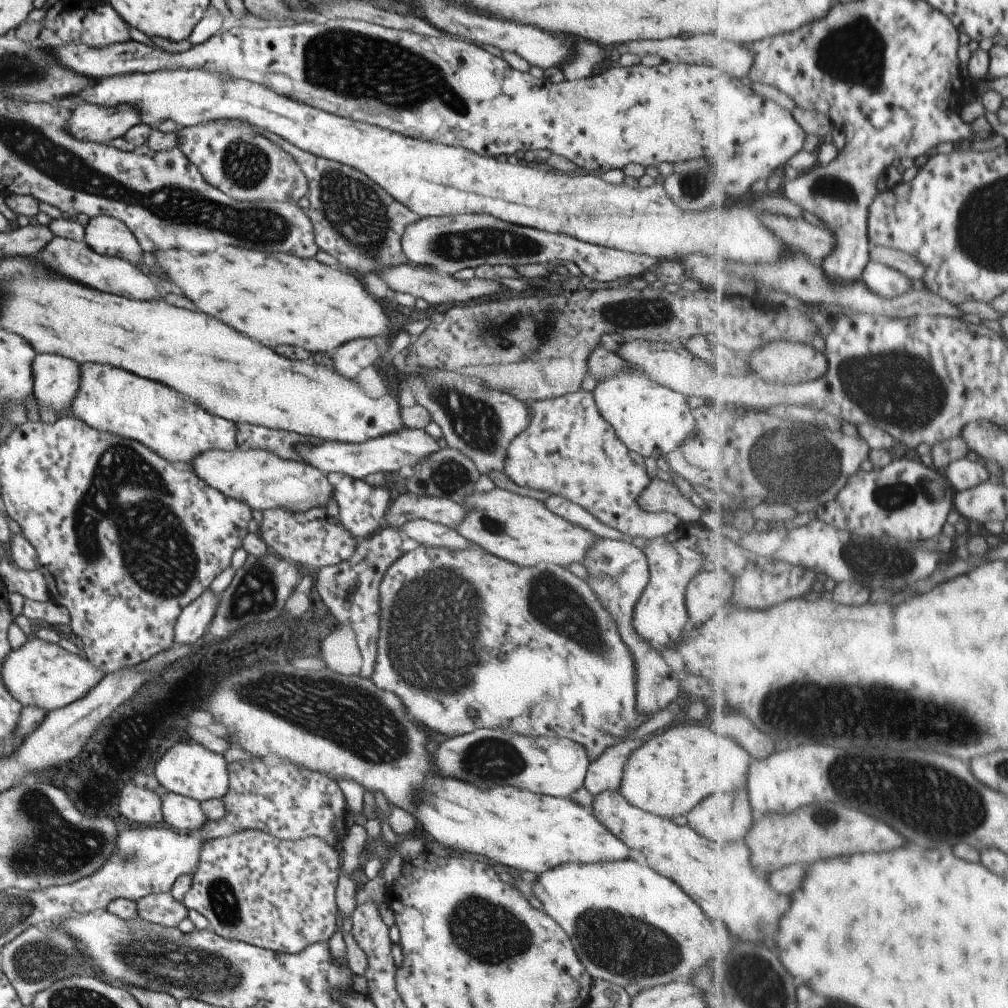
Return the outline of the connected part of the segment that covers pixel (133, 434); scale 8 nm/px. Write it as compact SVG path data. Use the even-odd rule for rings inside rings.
M83 364L80 374L79 386L74 399L70 402L69 409L73 415L85 421L85 424L90 427L137 440L166 461L185 466L185 468L190 468L192 460L196 459L200 452L213 449L229 451L235 448L235 428L229 420L209 414L201 406L175 396L173 392L169 392L167 388L159 384L139 380L135 376L129 376L127 372L121 372L117 368L105 368L101 364Z

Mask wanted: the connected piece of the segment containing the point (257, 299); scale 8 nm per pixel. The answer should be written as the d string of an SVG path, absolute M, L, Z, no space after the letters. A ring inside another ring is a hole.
M233 245L221 246L221 248L215 248L211 252L201 253L195 256L190 252L173 247L168 249L155 249L151 254L156 266L164 273L168 281L178 286L183 297L193 302L199 312L209 314L213 320L219 320L219 322L235 328L237 332L241 332L241 334L257 340L259 344L263 344L265 348L271 348L271 350L275 346L295 346L295 348L303 348L307 352L329 352L329 350L333 350L337 346L340 347L341 344L348 343L353 339L375 339L383 352L387 335L395 334L389 331L389 322L387 322L386 313L383 313L383 310L377 304L377 300L365 291L361 280L349 272L343 273L337 269L333 269L329 265L321 264L315 261L313 257L310 259L302 259L298 256L285 254L284 252L266 253L260 250L239 248Z

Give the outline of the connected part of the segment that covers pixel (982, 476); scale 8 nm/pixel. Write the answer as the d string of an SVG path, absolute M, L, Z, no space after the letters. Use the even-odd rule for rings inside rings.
M971 458L953 461L946 468L945 475L956 491L964 491L989 480L989 472L984 464Z

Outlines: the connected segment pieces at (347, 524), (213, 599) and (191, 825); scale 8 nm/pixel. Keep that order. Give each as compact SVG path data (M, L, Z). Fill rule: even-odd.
M329 473L326 475L329 486L332 488L331 495L337 504L339 522L357 540L371 535L382 525L382 512L389 502L387 487L383 485L370 485L364 479L354 479L346 474Z
M207 588L181 610L173 629L174 642L172 646L175 642L179 642L182 646L195 644L208 630L217 605L218 596Z
M169 791L159 798L162 820L165 826L173 830L185 833L200 829L202 824L208 821L202 813L200 804L190 798Z

